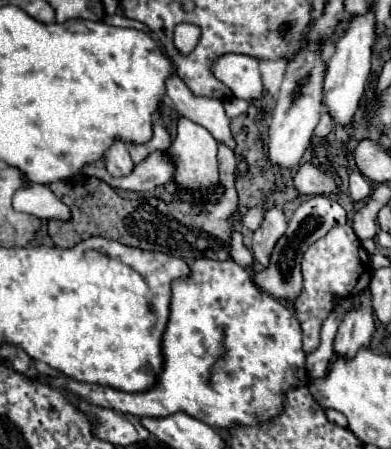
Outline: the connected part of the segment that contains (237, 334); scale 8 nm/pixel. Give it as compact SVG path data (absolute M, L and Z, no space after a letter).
M197 259L191 265L191 271L193 273L189 279L177 279L173 283L171 317L163 337L165 367L153 389L143 393L123 393L113 387L53 377L49 377L49 383L75 393L77 397L87 399L93 405L115 409L119 413L129 413L135 417L167 417L183 411L219 429L231 429L237 425L259 425L263 421L273 421L275 417L279 417L285 407L285 393L293 387L309 385L309 375L305 371L305 351L301 349L301 325L297 317L275 297L257 289L249 273L235 261Z

